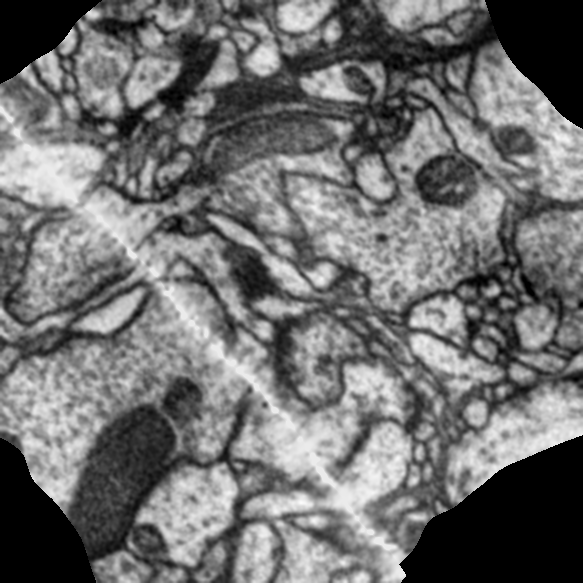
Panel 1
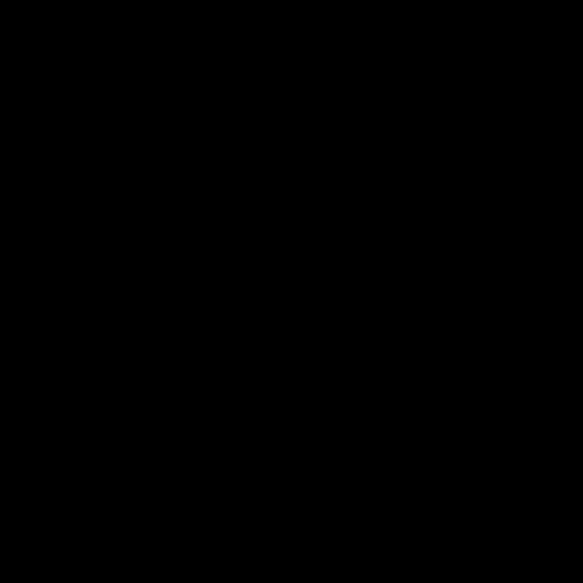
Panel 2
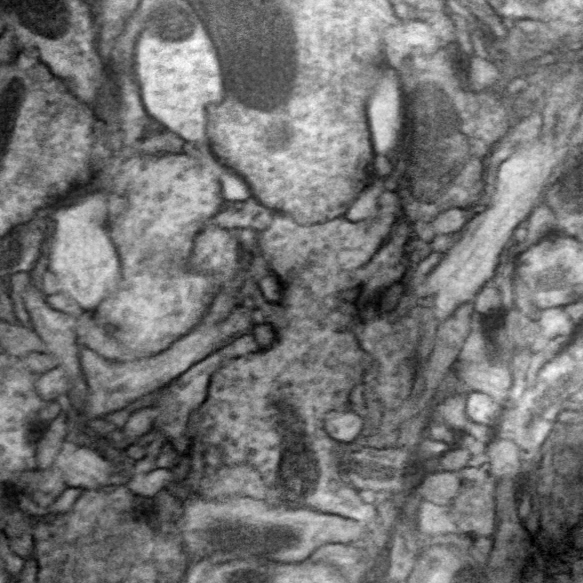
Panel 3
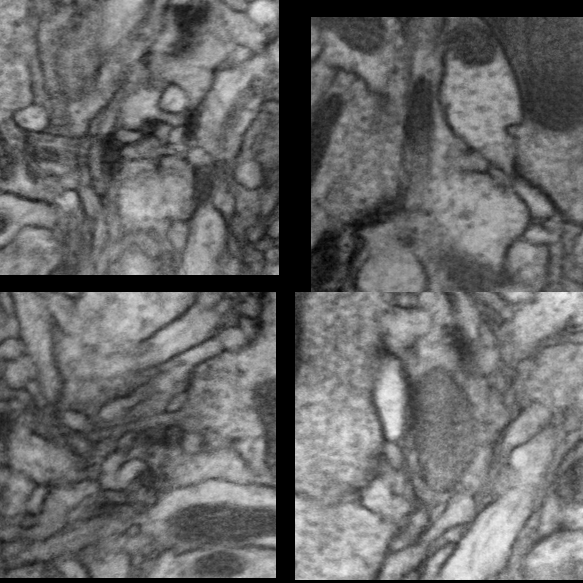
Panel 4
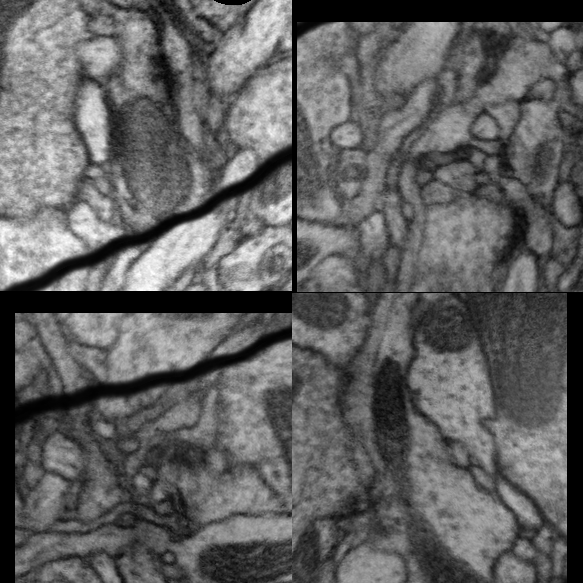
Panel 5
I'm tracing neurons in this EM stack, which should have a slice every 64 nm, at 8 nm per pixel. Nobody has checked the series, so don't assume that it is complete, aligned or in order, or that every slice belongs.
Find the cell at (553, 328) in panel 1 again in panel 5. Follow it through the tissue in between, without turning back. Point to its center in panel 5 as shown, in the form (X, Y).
(61, 457)

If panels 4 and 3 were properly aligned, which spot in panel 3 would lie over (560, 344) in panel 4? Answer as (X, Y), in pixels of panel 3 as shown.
(552, 64)

